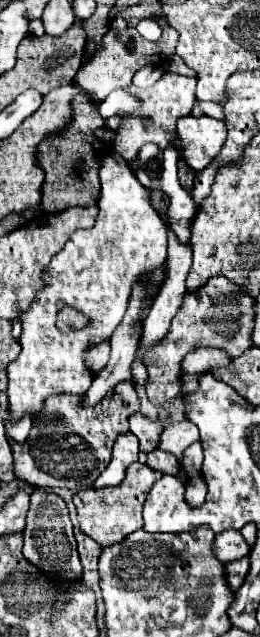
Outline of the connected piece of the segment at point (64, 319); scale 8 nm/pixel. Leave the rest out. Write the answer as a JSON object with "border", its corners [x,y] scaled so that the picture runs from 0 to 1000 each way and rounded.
{"border":[[[242,484],[235,490],[227,490],[227,496],[219,496],[219,512],[250,521],[250,518],[281,518],[281,515],[319,515],[327,509],[335,509],[342,502],[312,493],[312,490],[296,490],[296,487],[281,487],[281,484]]]}

